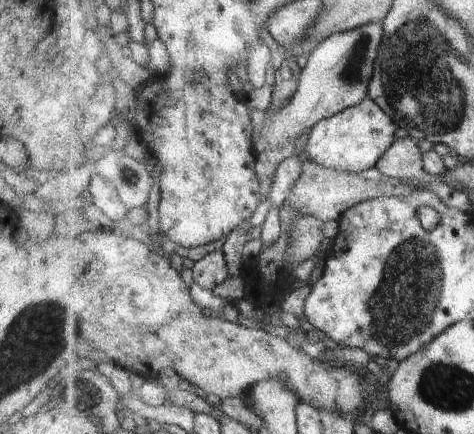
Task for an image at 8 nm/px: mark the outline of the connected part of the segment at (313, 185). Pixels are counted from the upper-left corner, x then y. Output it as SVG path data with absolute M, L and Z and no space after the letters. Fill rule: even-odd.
M306 146L299 157L303 161L304 171L286 202L292 204L293 208L298 208L303 215L313 215L319 217L321 221L337 224L350 208L368 200L375 200L381 197L409 196L414 192L430 190L426 189L422 180L410 181L408 179L395 178L384 174L377 167L362 173L329 168L317 162L306 150Z

